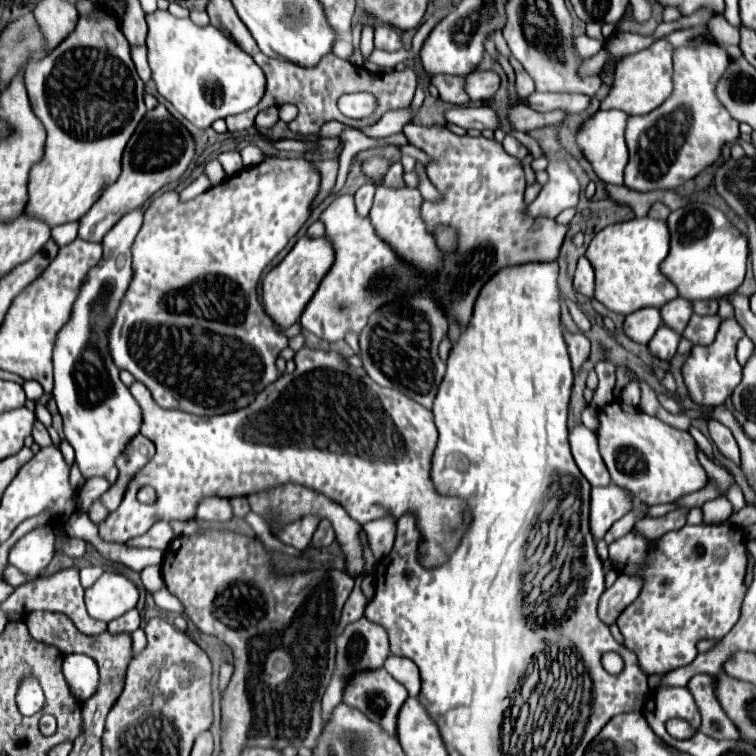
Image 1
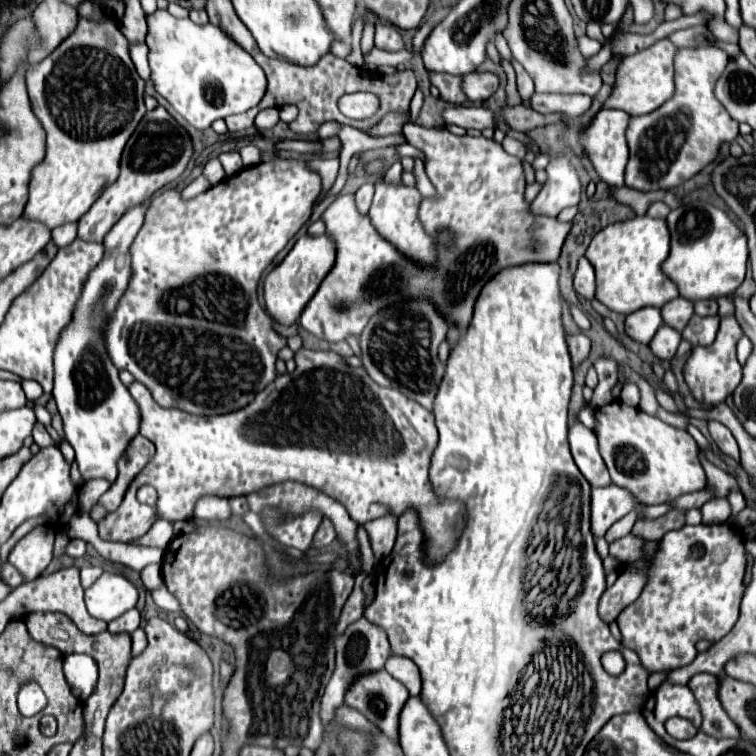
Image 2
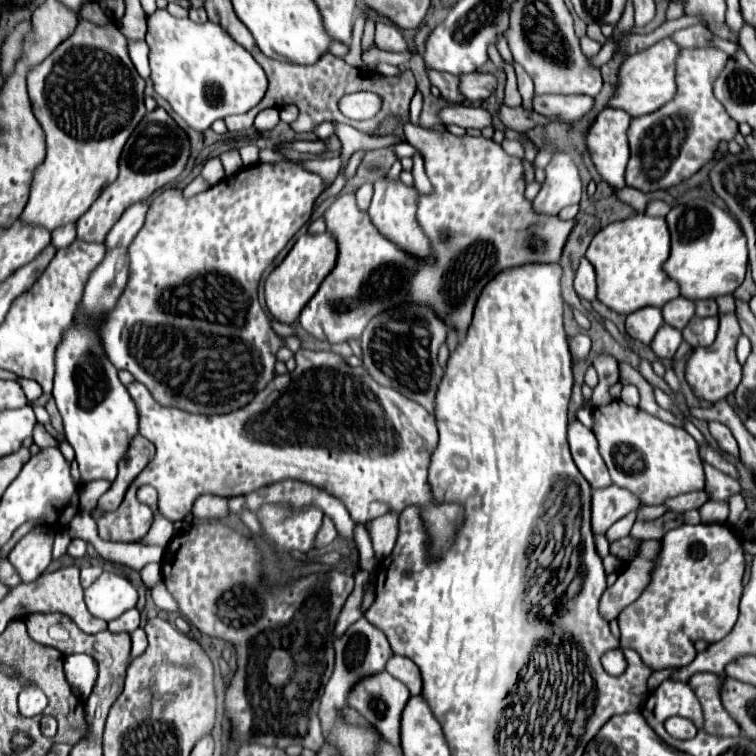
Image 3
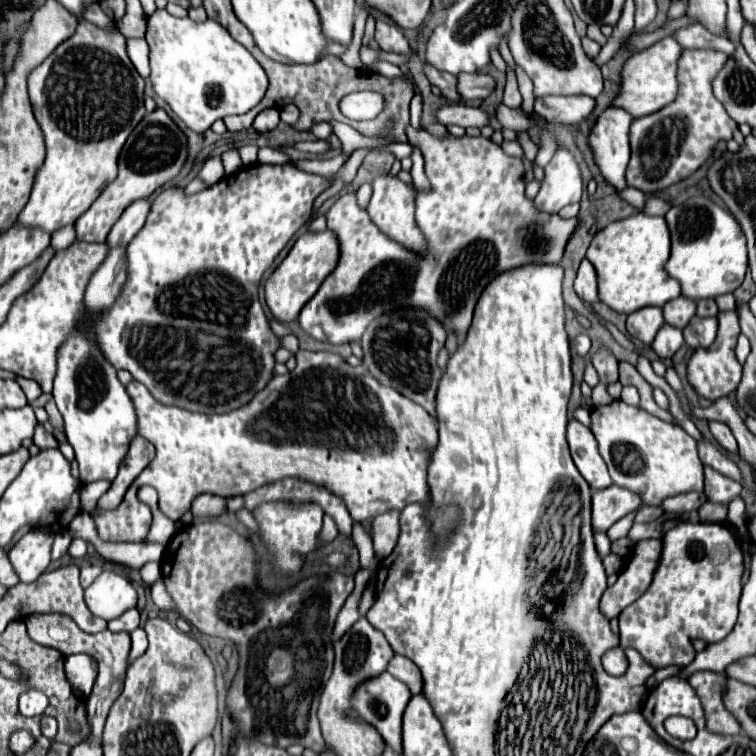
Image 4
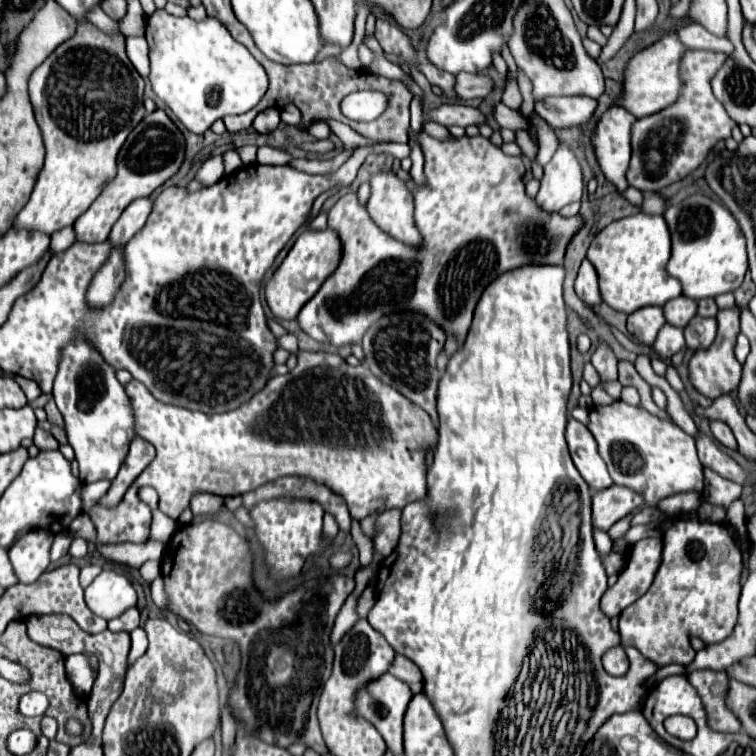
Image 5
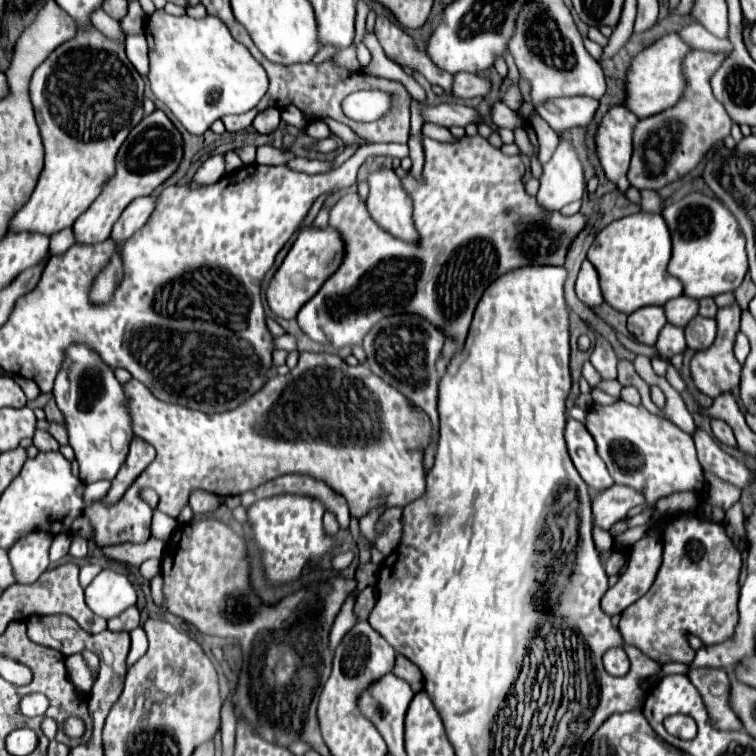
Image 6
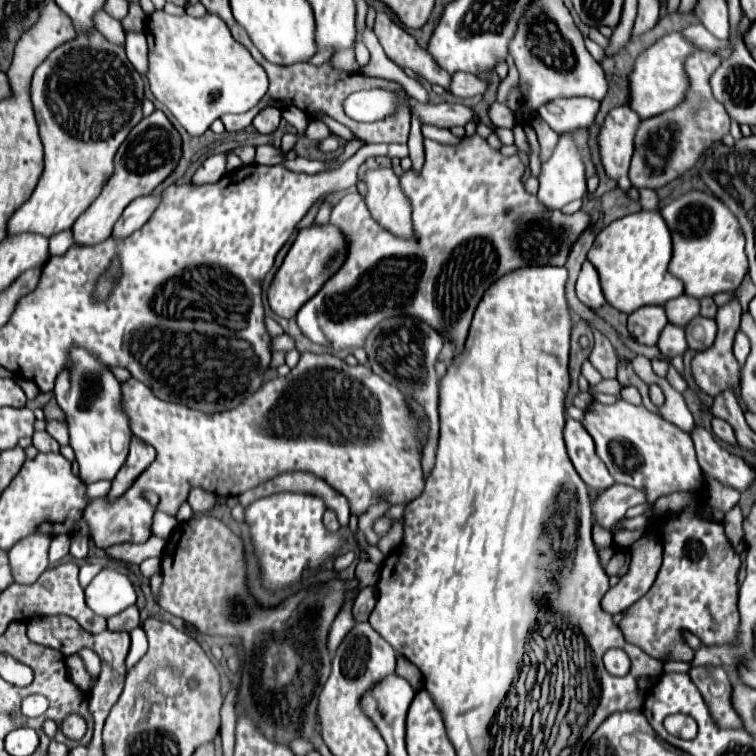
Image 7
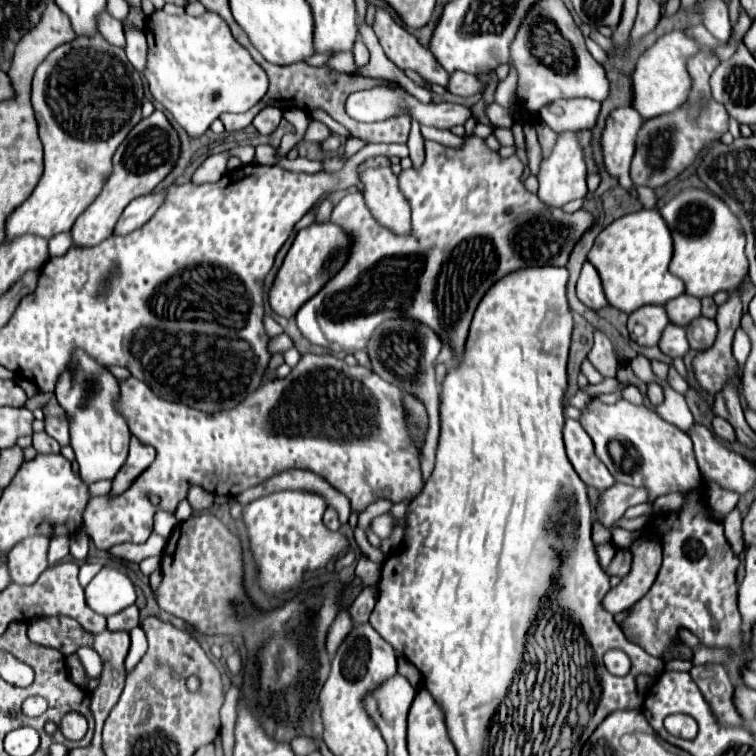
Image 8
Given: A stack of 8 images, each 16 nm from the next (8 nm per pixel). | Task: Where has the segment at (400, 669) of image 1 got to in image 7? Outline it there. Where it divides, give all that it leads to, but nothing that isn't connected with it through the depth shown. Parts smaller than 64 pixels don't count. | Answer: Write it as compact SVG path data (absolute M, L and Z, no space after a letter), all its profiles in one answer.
M404 656L396 658L396 670L394 670L394 674L400 676L400 678L404 678L404 680L408 680L410 686L416 692L422 688L422 672L410 660L406 660Z

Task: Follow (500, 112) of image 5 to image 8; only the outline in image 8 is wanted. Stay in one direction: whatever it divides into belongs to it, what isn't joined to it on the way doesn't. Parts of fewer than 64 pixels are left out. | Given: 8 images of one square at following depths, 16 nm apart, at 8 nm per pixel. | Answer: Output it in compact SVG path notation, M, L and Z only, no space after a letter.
M496 102L488 106L486 114L488 114L488 118L490 118L490 122L492 122L494 126L500 126L500 128L512 128L512 124L514 124L512 112L510 112L508 108L496 104Z

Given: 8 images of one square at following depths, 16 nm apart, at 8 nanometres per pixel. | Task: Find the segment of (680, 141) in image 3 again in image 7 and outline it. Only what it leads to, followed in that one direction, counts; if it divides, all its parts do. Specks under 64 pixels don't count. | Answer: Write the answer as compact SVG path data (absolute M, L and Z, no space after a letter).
M698 50L690 54L684 62L684 70L690 82L686 98L674 110L640 122L634 136L634 156L628 172L634 188L658 190L666 186L668 182L694 168L704 150L708 150L714 142L722 140L730 132L730 116L710 90L710 76L720 66L720 62L722 58L714 52Z

